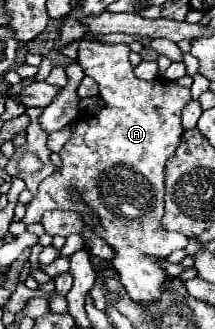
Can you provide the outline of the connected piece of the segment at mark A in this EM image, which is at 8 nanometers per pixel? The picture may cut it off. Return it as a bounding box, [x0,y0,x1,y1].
[23,34,191,306]

